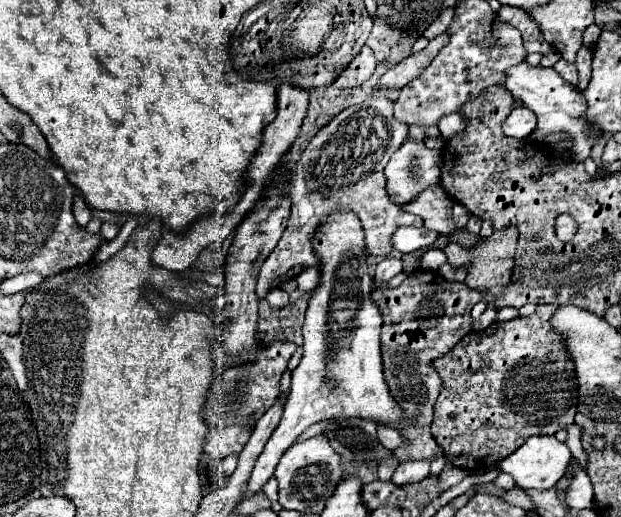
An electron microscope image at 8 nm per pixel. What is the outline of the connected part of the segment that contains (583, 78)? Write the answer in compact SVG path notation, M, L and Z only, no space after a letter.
M582 47L578 51L578 57L576 57L576 69L578 69L578 89L586 89L590 77L592 77L592 49L588 47Z

